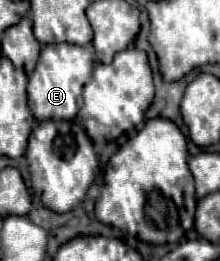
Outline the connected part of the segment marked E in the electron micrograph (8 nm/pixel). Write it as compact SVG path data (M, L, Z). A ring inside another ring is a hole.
M71 43L43 45L43 53L39 55L35 71L29 75L27 85L29 107L35 119L39 121L73 119L79 111L79 97L83 93L83 85L91 79L91 71L93 71L93 51L89 47Z

